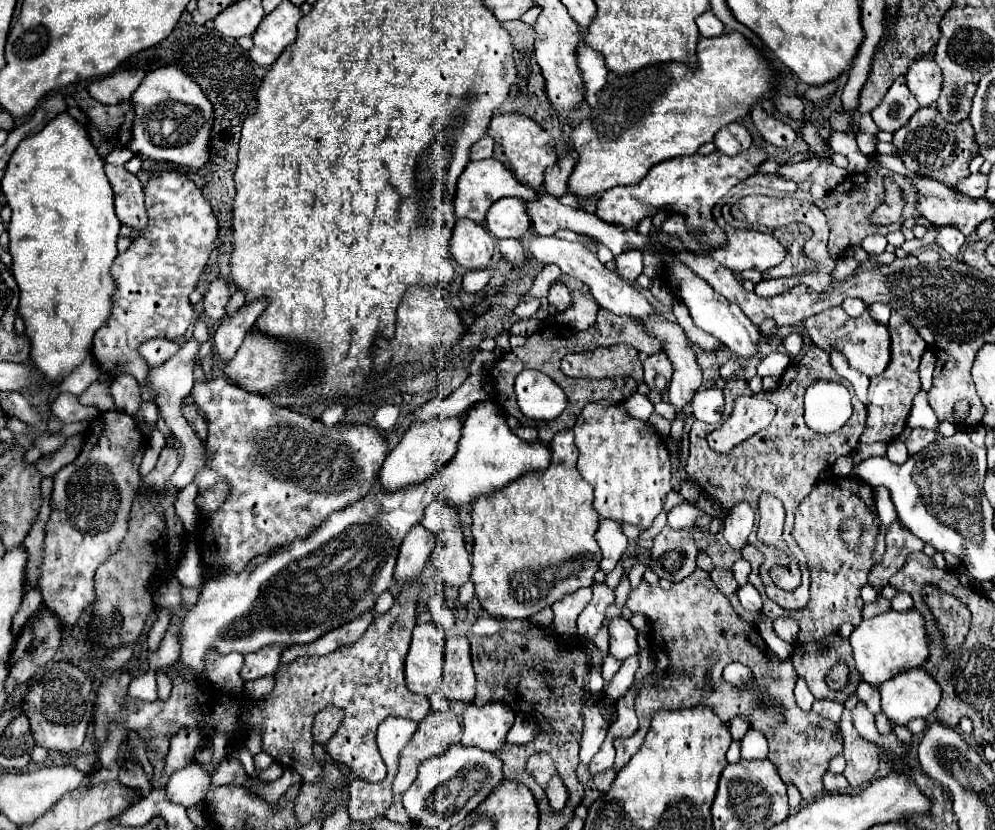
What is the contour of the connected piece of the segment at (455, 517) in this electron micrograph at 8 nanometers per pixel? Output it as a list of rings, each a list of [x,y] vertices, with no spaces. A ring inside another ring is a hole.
[[[433,502],[421,520],[425,528],[431,528],[437,536],[437,546],[431,554],[433,566],[447,582],[449,588],[461,588],[469,580],[471,560],[463,544],[459,510],[443,502]]]

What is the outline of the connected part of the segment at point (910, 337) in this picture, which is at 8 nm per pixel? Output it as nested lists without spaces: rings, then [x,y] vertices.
[[[891,312],[887,326],[891,334],[891,360],[883,374],[871,378],[869,404],[867,404],[867,426],[859,438],[861,444],[873,444],[873,442],[889,444],[897,440],[907,424],[913,398],[921,390],[917,368],[919,368],[923,352],[927,350],[927,342],[917,334],[917,330],[901,314]]]

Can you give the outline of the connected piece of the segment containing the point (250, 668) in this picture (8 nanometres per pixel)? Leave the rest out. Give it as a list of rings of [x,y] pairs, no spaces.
[[[271,644],[271,646],[263,646],[257,652],[245,654],[245,664],[241,668],[241,678],[243,680],[255,680],[261,676],[269,676],[277,670],[279,662],[281,662],[281,654],[283,650],[289,646],[281,646],[281,644]]]

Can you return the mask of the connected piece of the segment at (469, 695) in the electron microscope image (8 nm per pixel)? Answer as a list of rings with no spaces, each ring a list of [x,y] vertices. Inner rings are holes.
[[[465,636],[445,640],[445,666],[439,690],[457,702],[471,704],[475,698],[475,672],[469,656],[469,640]]]

